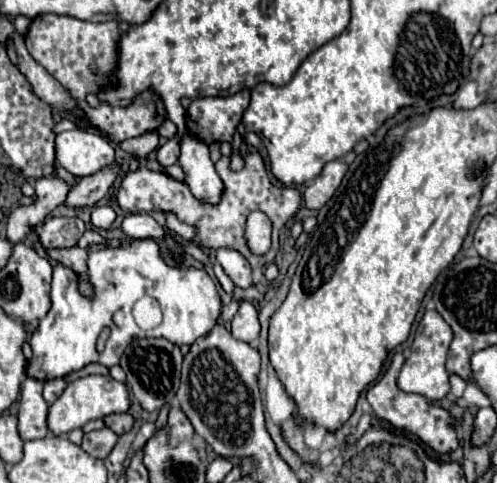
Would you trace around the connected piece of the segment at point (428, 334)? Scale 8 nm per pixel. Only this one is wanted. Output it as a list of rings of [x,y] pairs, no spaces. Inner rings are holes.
[[[428,309],[416,329],[414,343],[410,347],[410,357],[406,359],[400,375],[398,375],[398,387],[406,393],[418,393],[428,397],[430,401],[442,399],[450,391],[448,383],[448,371],[446,371],[446,353],[452,341],[452,329],[442,319],[442,315],[436,309]]]

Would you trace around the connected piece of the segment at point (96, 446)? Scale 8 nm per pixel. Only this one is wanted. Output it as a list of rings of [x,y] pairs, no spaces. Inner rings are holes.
[[[108,427],[100,429],[100,431],[90,431],[90,433],[84,433],[82,449],[96,459],[106,459],[108,453],[114,449],[116,439],[118,439],[118,435]]]

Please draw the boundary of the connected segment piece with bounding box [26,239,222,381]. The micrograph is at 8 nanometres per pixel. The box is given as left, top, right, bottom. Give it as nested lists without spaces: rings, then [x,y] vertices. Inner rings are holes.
[[[138,239],[126,247],[92,251],[88,257],[88,277],[94,285],[94,299],[78,293],[78,277],[72,269],[62,263],[54,265],[50,289],[52,307],[30,337],[32,359],[26,365],[28,377],[38,381],[66,377],[68,373],[80,371],[90,363],[114,367],[118,365],[124,349],[140,337],[164,337],[176,345],[190,345],[216,325],[222,311],[222,299],[210,275],[204,269],[190,265],[166,263],[162,259],[160,245],[154,239]],[[142,295],[154,297],[164,313],[162,323],[150,331],[138,329],[132,317],[132,305]],[[116,311],[120,311],[120,327],[112,319]],[[102,331],[108,331],[108,337],[104,349],[98,351],[96,343]]]

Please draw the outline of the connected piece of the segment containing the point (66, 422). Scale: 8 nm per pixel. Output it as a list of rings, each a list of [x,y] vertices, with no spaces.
[[[88,375],[82,379],[76,379],[74,383],[68,383],[68,387],[62,391],[62,395],[56,399],[56,403],[48,409],[48,431],[52,435],[64,435],[76,427],[86,425],[92,419],[102,419],[112,413],[124,413],[130,407],[130,395],[126,385],[112,381],[104,375]]]

